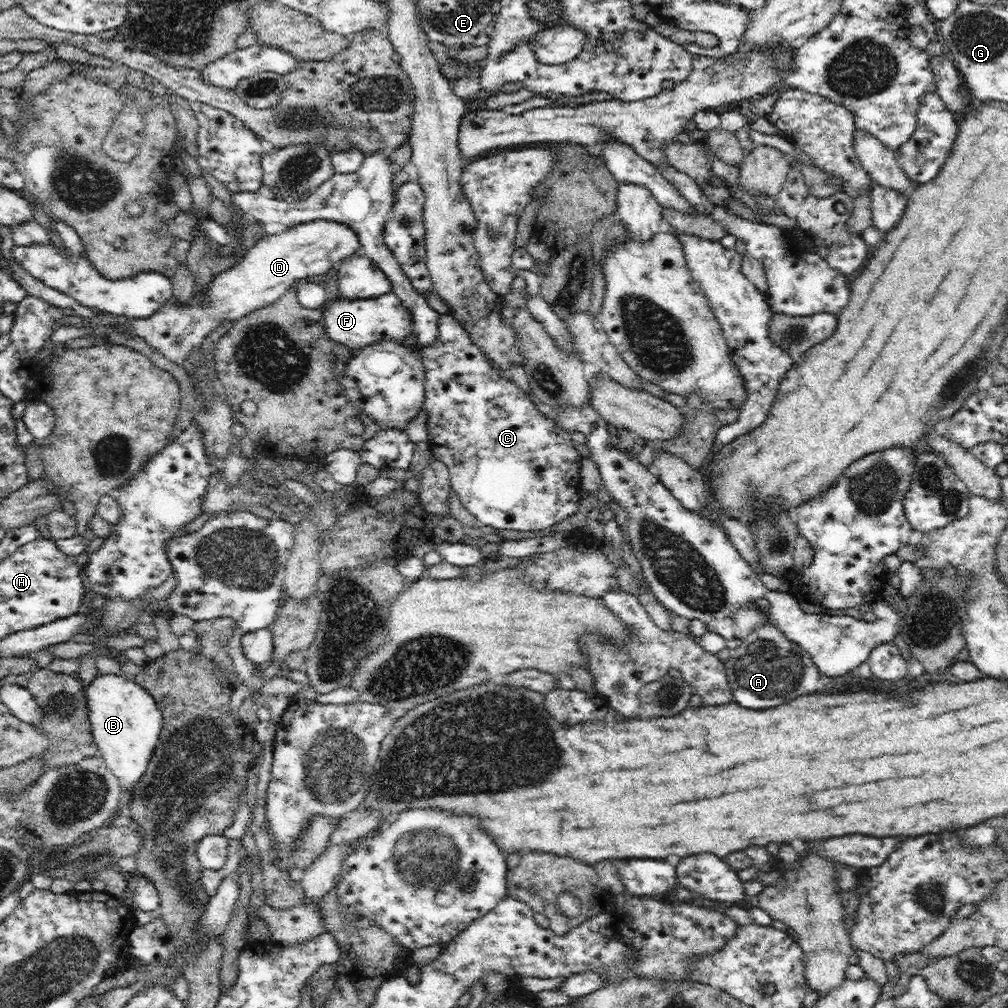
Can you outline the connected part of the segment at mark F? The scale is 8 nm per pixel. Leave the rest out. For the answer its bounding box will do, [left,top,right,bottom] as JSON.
[322,291,415,349]

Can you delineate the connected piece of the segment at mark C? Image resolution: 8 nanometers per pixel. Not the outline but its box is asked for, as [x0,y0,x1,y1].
[422,313,585,530]

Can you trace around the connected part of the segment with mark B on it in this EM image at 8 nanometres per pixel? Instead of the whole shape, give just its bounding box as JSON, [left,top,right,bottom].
[84,674,162,798]

